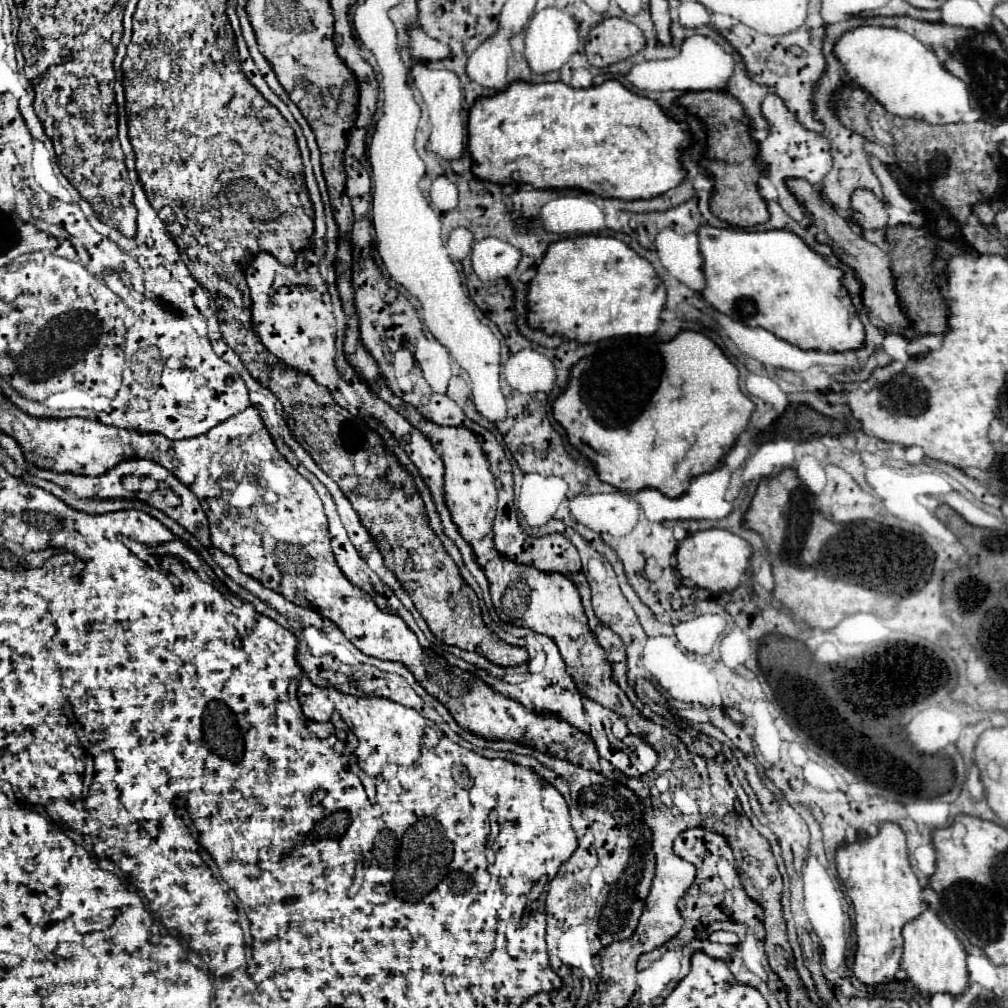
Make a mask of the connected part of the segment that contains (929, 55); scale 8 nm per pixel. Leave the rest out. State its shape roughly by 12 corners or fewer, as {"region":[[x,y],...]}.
{"region":[[906,31],[838,39],[848,77],[892,115],[956,123],[968,85]]}

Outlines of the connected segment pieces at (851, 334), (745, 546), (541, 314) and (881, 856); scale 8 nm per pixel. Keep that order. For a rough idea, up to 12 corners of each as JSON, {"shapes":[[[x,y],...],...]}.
{"shapes":[[[698,229],[720,313],[864,347],[844,271],[792,231]],[[706,529],[678,545],[678,571],[730,593],[752,557],[746,539]],[[624,241],[552,243],[528,323],[578,343],[650,337],[666,287]],[[878,835],[836,851],[854,903],[854,975],[896,977],[902,927],[926,905],[906,835]]]}

